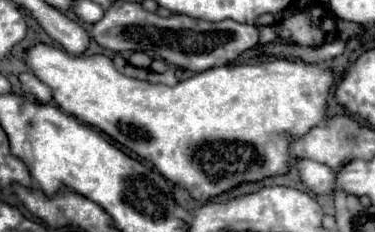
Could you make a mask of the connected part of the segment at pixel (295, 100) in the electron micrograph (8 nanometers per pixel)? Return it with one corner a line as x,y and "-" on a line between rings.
45,43
27,51
25,63
43,83
53,89
53,99
65,113
101,129
117,143
137,153
141,159
153,163
165,179
187,189
199,203
207,203
241,183
289,173
293,159
293,155
289,155
289,143
301,135
307,135
323,119
327,109
327,91
333,83
333,73
327,69
303,61
271,59
257,65
215,67
167,87
131,79
119,73
113,61
105,55
75,57

